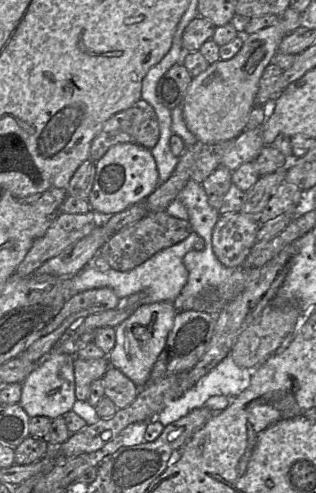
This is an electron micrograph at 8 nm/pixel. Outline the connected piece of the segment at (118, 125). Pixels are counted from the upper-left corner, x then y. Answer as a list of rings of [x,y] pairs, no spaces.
[[[140,99],[105,122],[91,143],[90,159],[97,162],[109,148],[120,143],[133,143],[150,150],[158,139],[157,115],[149,103]]]

